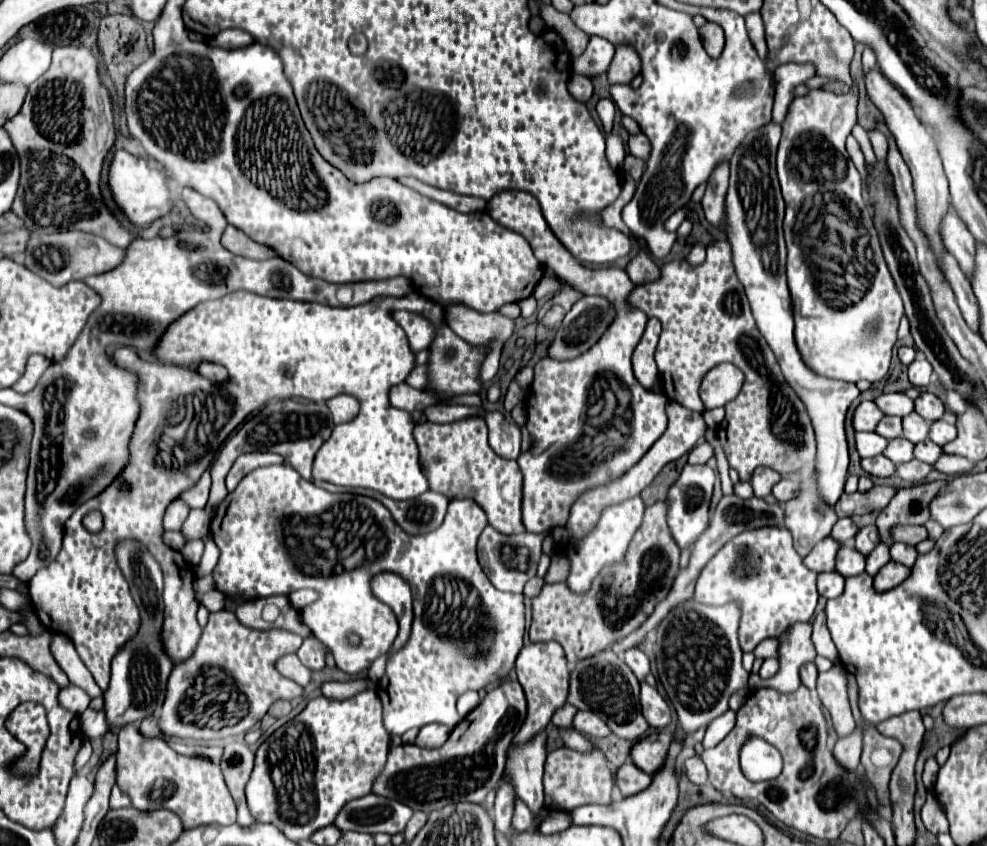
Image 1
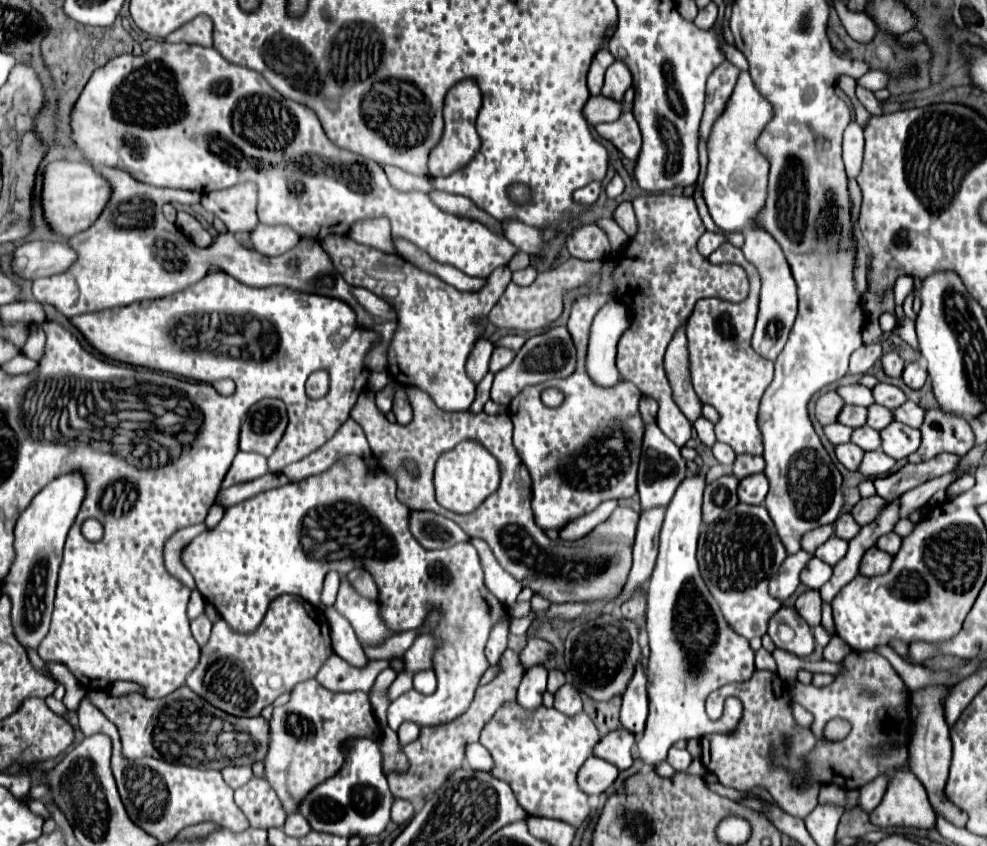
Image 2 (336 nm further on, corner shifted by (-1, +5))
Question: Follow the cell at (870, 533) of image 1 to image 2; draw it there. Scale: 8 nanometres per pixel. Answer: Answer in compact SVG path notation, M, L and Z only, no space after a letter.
M840 514L840 518L836 518L834 522L834 534L842 540L852 540L858 534L858 530L860 526L854 522L852 514Z

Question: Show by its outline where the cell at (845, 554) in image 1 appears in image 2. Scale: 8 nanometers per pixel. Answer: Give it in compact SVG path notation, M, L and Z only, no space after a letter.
M832 536L832 538L828 538L828 542L824 542L822 546L816 548L814 556L830 566L836 566L846 556L846 550L848 550L848 542L838 536Z

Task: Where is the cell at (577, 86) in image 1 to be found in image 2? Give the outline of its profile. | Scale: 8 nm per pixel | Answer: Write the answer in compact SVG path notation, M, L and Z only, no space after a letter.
M590 96L590 100L584 106L584 118L590 126L596 126L600 122L614 122L624 112L620 102L614 102L604 96Z

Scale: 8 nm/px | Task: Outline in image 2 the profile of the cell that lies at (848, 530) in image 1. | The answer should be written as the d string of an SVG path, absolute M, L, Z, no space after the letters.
M832 524L820 526L820 528L810 530L808 534L804 534L804 538L800 540L800 546L802 546L802 550L814 554L814 550L816 550L820 544L824 544L830 536L834 536L834 526L832 526Z

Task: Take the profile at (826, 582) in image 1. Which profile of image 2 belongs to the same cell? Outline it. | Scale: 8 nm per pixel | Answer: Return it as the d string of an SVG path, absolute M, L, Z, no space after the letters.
M816 556L812 558L812 562L808 562L808 566L804 566L802 574L800 574L800 580L802 584L806 584L808 588L812 590L818 590L822 588L832 576L832 566L828 566L826 562L820 562Z

